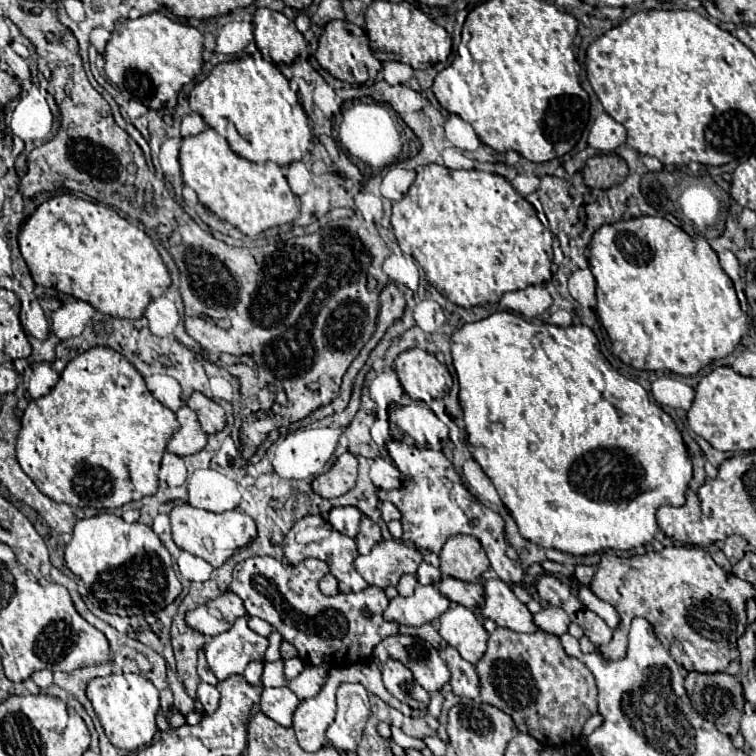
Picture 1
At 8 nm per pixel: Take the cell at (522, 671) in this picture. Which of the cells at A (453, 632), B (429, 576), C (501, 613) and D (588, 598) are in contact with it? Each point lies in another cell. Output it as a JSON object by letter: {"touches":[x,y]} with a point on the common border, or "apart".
{"A":{"touches":[485,649]},"B":"apart","C":{"touches":[515,631]},"D":"apart"}

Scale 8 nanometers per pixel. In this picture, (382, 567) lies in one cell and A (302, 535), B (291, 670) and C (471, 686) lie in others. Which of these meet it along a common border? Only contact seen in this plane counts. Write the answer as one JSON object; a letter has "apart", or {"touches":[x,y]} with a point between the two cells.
{"A":{"touches":[358,572]},"B":"apart","C":"apart"}

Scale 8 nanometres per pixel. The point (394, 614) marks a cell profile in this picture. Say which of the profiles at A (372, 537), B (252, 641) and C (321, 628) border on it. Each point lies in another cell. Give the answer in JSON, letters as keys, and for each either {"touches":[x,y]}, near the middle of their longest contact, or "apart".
{"A":"apart","B":"apart","C":{"touches":[388,620]}}

